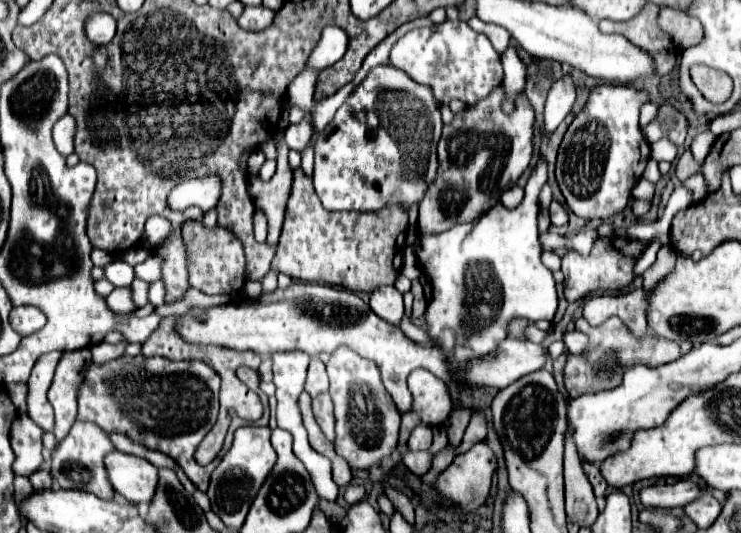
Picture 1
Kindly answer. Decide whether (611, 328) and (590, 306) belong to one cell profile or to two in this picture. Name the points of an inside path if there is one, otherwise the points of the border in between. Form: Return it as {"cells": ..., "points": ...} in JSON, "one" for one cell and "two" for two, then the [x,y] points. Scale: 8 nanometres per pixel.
{"cells":"two","points":[[582,317],[590,325],[598,326],[606,321],[606,319],[618,316],[628,326],[633,336],[636,336],[638,339],[642,339],[650,331]]}

